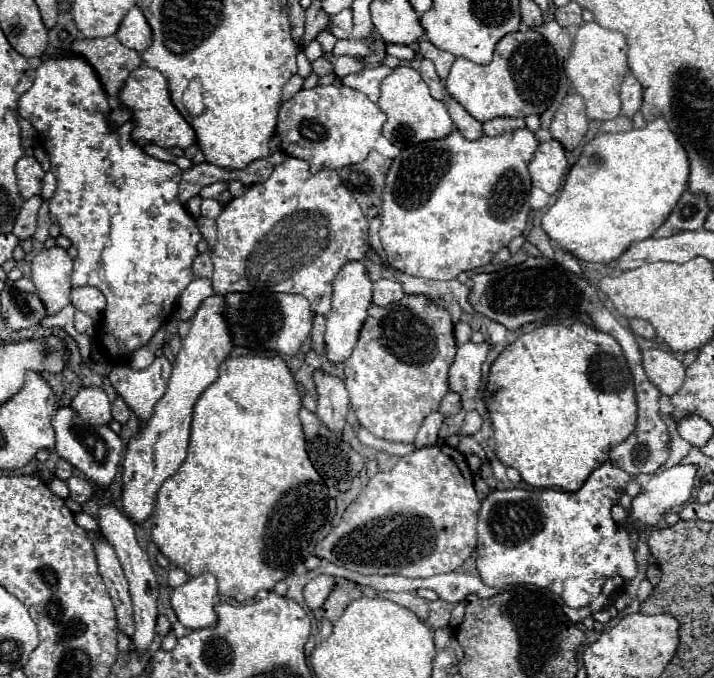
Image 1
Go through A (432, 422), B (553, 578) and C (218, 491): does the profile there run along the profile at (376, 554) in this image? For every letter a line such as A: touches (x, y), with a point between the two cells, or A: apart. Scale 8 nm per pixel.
A: touches (426, 446)
B: touches (477, 530)
C: touches (321, 540)

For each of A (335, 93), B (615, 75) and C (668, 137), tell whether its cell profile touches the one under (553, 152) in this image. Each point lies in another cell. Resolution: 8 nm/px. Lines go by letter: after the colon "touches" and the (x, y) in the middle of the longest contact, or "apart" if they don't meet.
A: apart
B: apart
C: touches (564, 179)

